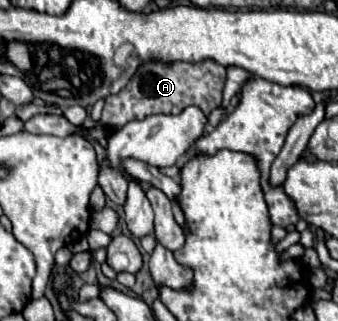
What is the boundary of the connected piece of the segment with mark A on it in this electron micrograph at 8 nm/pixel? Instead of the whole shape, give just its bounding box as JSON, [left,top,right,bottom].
[101,60,225,132]

